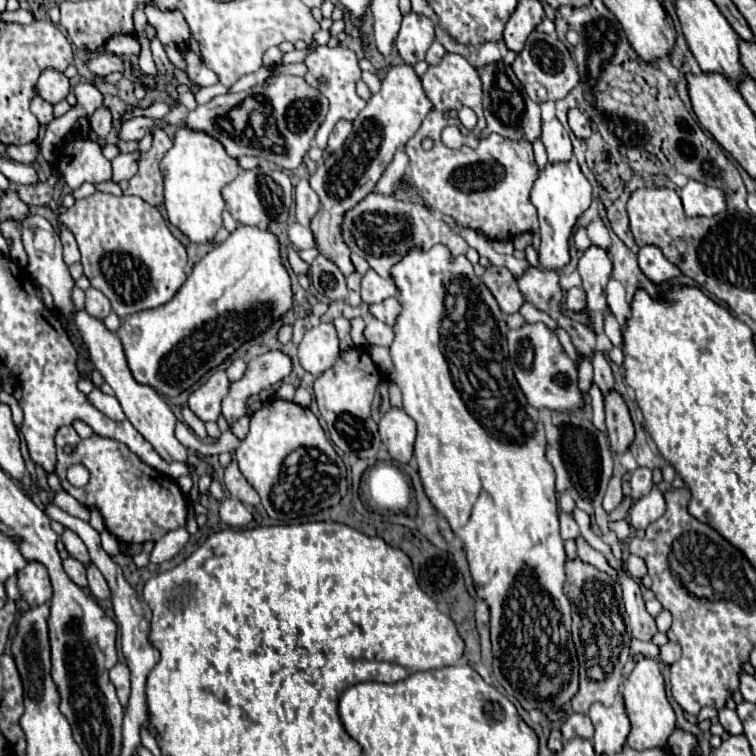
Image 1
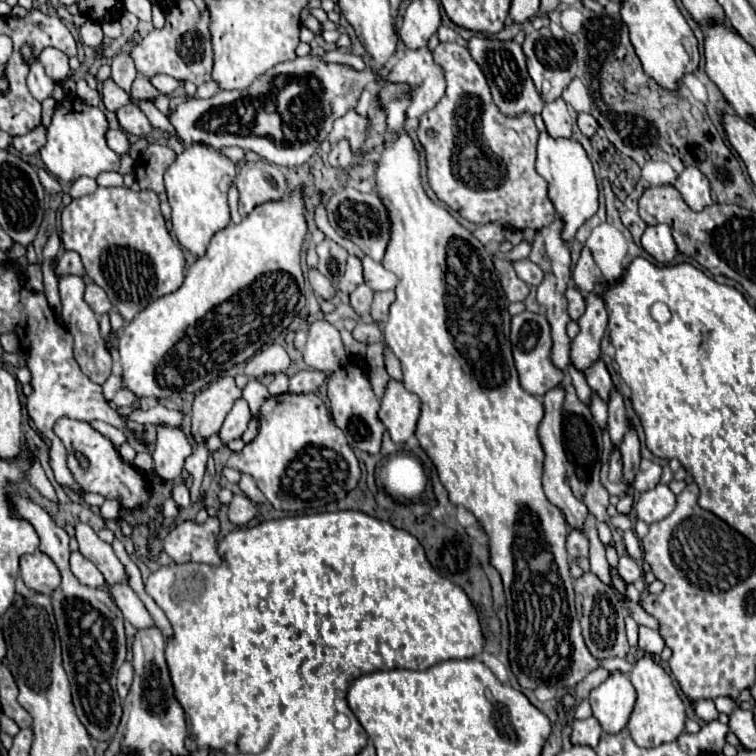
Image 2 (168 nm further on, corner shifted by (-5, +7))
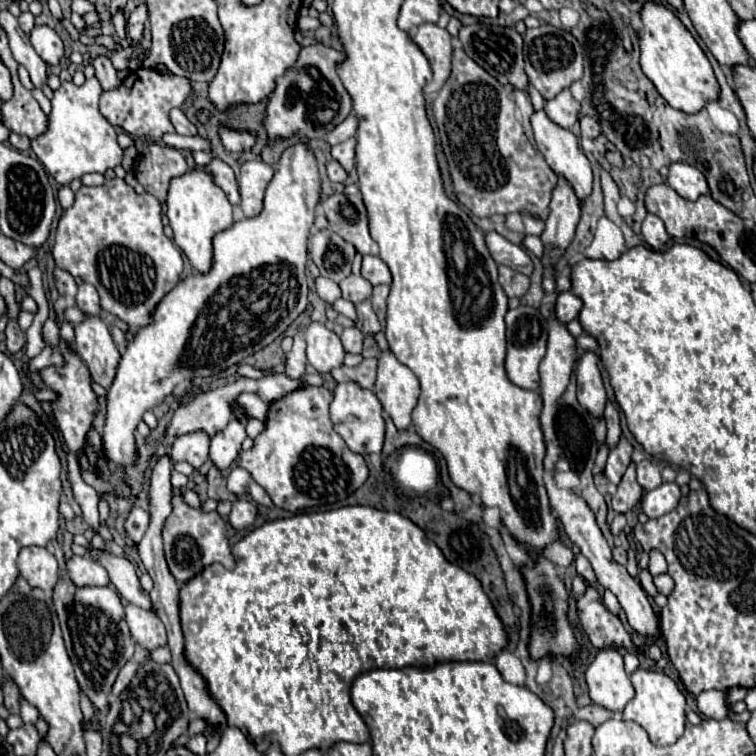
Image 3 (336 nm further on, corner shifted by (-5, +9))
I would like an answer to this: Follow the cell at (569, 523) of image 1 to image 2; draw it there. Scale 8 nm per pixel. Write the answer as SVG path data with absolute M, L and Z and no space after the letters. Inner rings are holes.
M572 530L566 542L566 550L570 554L570 558L578 558L578 556L588 556L588 540L582 532Z

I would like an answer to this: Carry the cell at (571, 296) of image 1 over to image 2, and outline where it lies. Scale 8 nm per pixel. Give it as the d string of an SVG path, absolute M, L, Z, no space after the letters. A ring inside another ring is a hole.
M570 286L566 290L566 300L568 300L568 314L570 314L570 318L578 320L582 316L582 300L584 300L582 294L574 286Z

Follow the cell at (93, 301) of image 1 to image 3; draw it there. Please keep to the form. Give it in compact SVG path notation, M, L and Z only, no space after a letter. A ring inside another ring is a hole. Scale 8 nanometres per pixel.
M90 284L78 286L76 306L86 314L100 314L102 306L100 306L100 298L98 298L98 292L94 290L94 286L90 286Z

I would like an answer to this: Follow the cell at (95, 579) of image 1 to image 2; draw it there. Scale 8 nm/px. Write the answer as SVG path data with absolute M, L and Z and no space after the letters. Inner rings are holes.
M116 584L110 588L110 594L114 598L114 602L118 604L120 612L124 614L124 618L136 628L136 630L144 630L144 628L152 628L154 620L148 614L146 606L140 602L140 598L132 592L130 586L126 584Z

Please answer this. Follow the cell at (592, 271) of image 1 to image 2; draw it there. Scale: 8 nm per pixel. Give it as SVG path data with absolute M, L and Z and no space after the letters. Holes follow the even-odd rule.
M592 292L586 300L586 312L578 320L580 334L572 340L572 364L576 370L586 372L600 358L600 340L606 332L608 314L602 298Z

